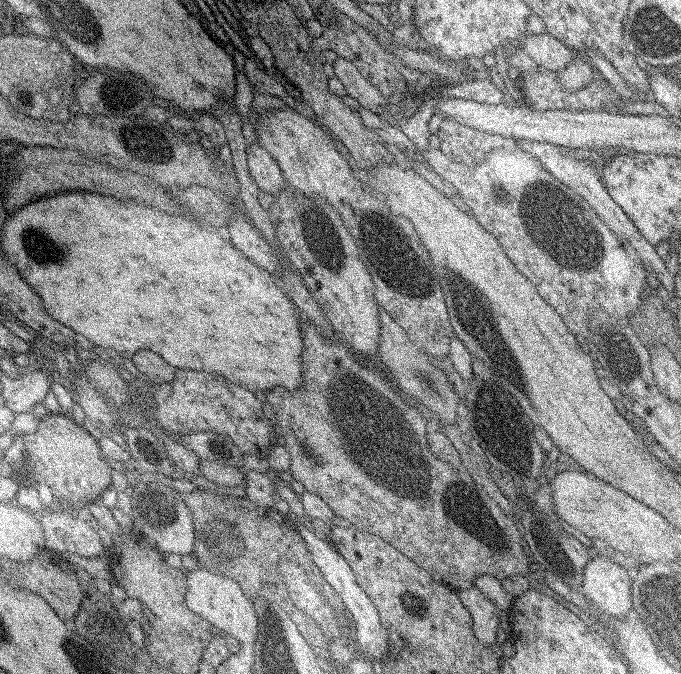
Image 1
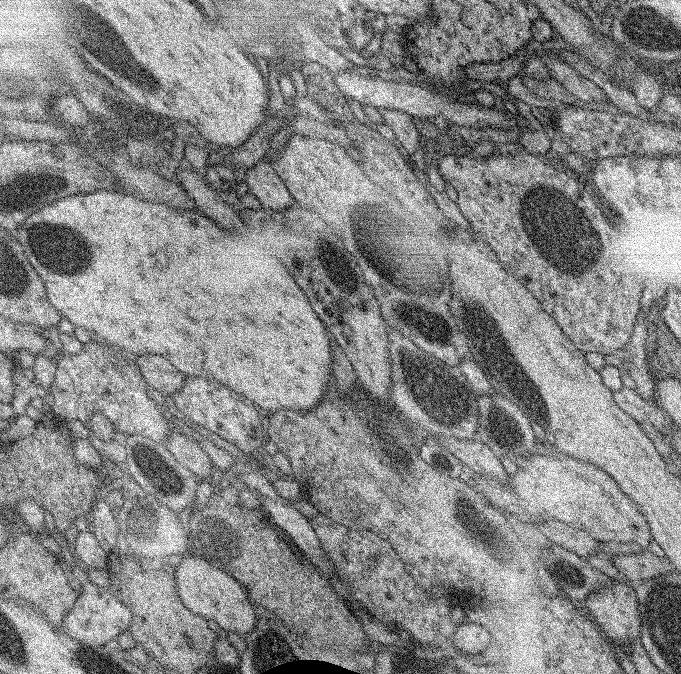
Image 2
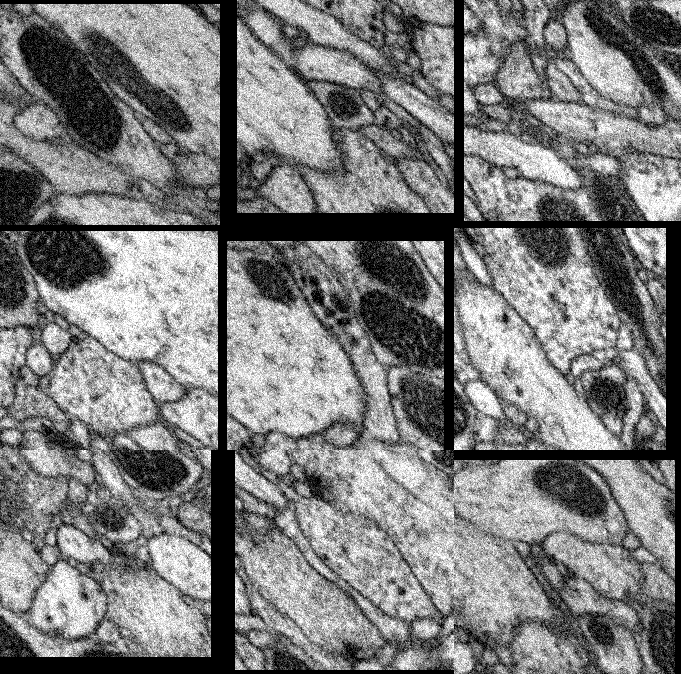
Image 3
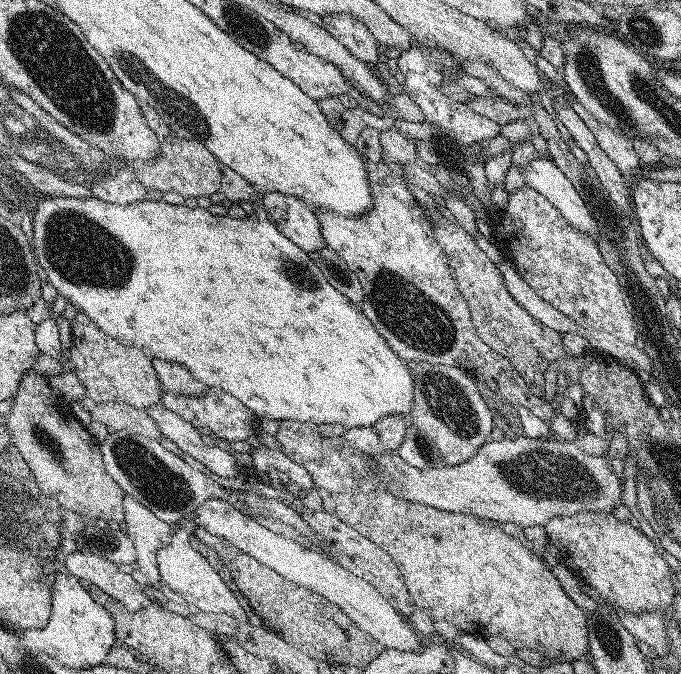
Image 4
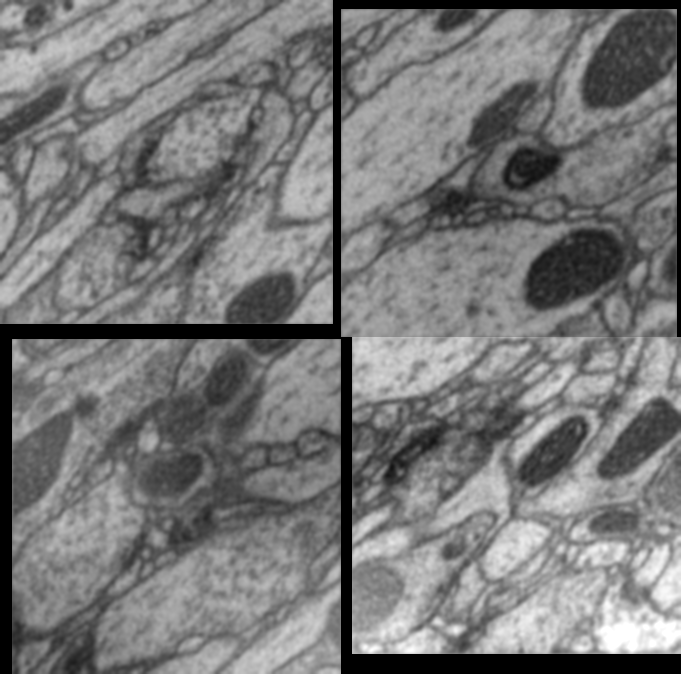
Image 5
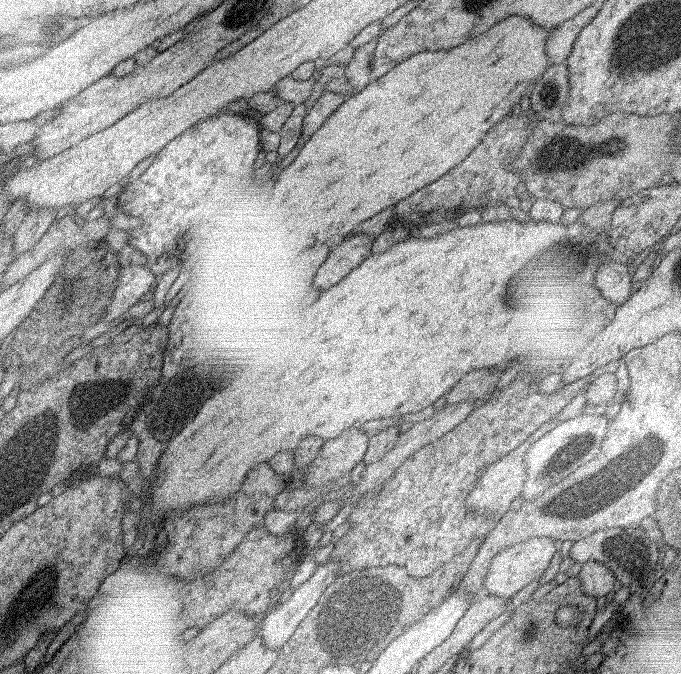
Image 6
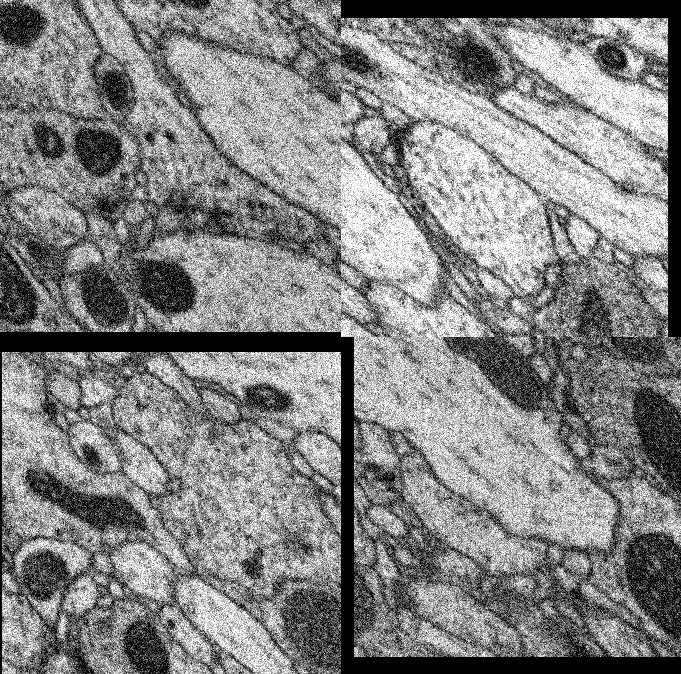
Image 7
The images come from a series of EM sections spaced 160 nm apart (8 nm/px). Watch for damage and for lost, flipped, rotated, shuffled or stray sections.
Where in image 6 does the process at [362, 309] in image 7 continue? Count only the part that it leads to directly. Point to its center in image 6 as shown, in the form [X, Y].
[341, 259]

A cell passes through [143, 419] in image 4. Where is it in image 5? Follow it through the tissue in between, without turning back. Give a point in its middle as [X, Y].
[584, 388]

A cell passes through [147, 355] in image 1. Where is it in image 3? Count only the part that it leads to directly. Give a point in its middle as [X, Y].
[163, 388]

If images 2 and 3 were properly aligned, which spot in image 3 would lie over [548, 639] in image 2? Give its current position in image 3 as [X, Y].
[541, 649]

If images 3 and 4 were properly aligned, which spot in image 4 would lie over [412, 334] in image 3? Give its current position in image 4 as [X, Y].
[422, 318]

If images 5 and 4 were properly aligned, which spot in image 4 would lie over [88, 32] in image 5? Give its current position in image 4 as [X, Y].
[584, 46]

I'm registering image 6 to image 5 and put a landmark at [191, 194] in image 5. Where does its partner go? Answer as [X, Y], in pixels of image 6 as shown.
[199, 208]

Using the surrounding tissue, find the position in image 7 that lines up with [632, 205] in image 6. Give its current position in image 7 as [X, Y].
[48, 200]

